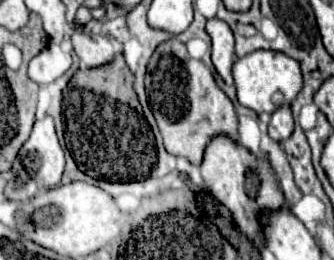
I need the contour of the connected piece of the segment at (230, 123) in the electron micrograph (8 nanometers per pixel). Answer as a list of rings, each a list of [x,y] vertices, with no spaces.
[[[176,38],[158,46],[150,58],[146,72],[146,96],[160,128],[164,148],[172,156],[184,156],[198,166],[206,144],[216,134],[226,134],[238,142],[238,116],[230,98],[218,88],[212,72],[200,60],[190,58],[186,46]]]

